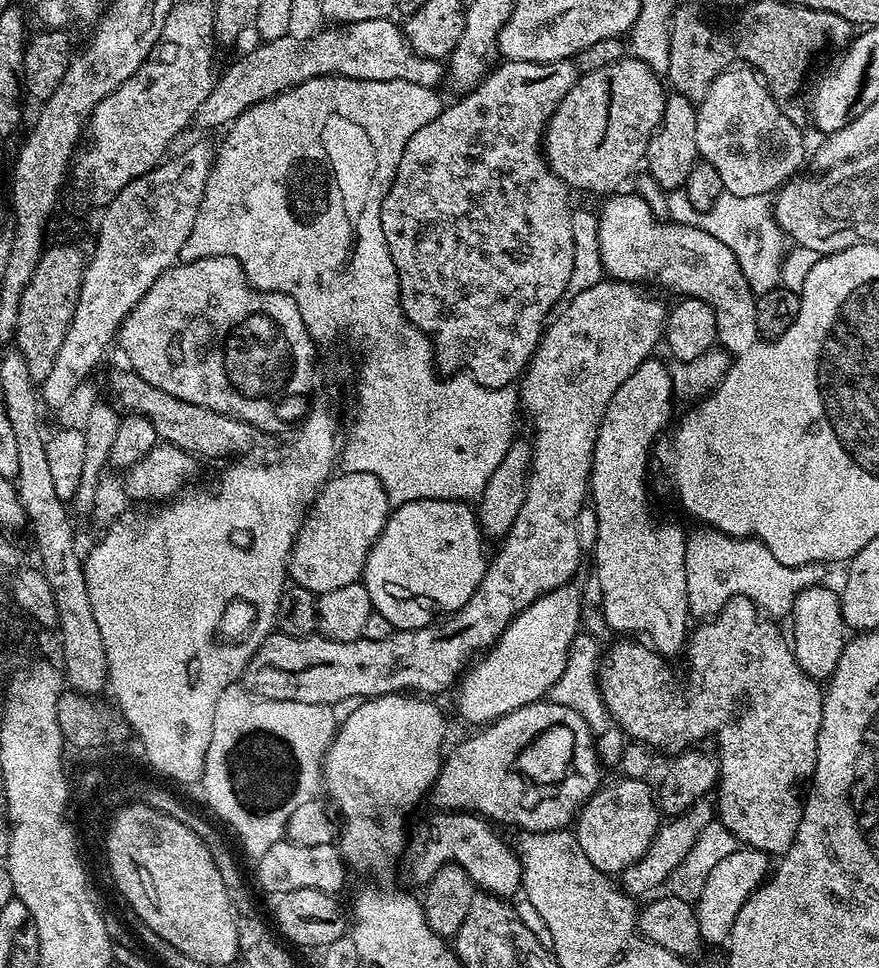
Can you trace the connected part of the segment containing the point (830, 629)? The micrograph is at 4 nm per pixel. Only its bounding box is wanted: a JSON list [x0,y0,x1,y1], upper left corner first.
[790,584,846,682]

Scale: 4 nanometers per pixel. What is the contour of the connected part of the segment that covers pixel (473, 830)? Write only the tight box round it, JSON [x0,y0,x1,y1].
[402,810,521,898]

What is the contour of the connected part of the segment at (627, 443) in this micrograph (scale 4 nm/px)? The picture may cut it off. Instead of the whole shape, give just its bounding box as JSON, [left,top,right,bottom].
[590,358,690,658]

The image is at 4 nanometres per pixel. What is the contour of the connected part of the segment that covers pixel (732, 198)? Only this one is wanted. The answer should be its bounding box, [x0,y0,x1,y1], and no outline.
[666,189,786,295]

